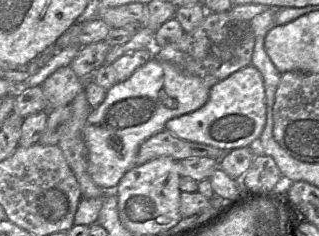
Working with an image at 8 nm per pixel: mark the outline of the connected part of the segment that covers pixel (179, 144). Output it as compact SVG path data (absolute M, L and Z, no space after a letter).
M163 130L145 140L138 151L135 166L140 166L159 157L169 157L181 161L195 157L208 157L220 160L227 151L216 147L178 138Z

